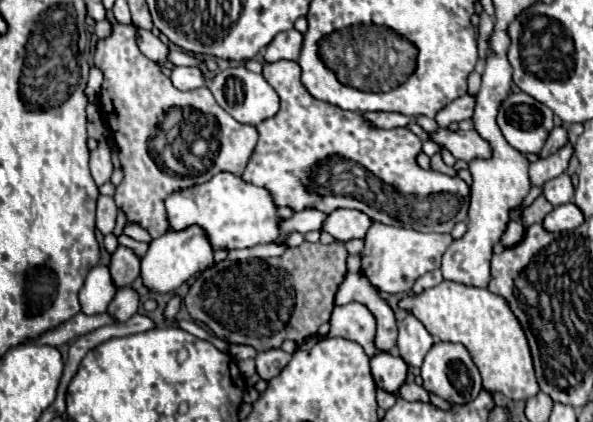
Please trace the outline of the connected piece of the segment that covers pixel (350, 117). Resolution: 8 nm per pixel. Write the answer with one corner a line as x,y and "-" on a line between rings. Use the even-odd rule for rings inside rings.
264,62
262,76
278,92
280,110
276,112
276,116
264,120
258,126
260,138
242,174
242,180
266,188
276,206
286,206
294,212
316,208
324,214
330,214
336,208
354,208
364,212
374,222
414,228
418,232
450,232
456,222
466,222
466,198
470,198
468,184
460,178
422,170
416,164
416,156
422,152
422,140
414,132
410,132
408,128
382,130
372,126
364,118
364,114
338,110
338,106
330,106
328,102
318,102
316,98
310,98
310,94
306,94
306,88
300,84
298,62

